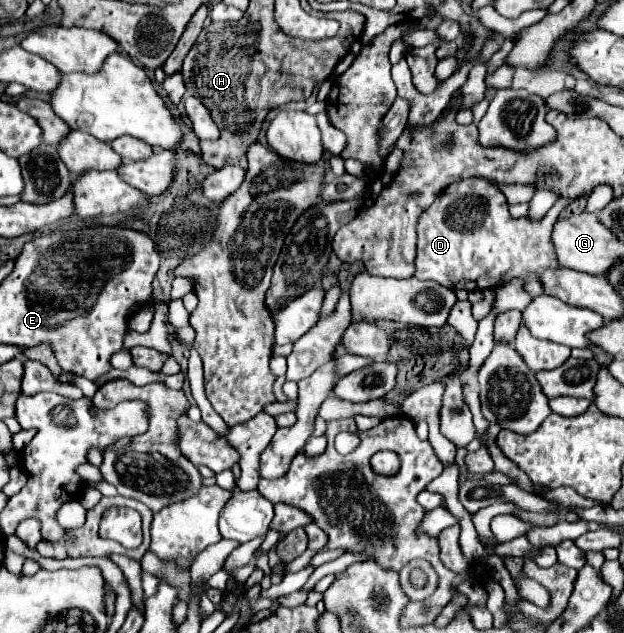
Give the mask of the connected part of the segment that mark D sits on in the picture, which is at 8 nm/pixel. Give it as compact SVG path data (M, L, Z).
M462 179L452 185L448 185L436 201L422 211L418 217L416 233L418 233L418 243L416 243L416 279L422 281L436 281L442 287L448 287L452 291L474 291L474 289L490 289L504 285L510 279L522 277L526 271L530 273L542 273L548 267L558 267L556 255L552 253L552 243L550 243L550 233L552 225L560 217L560 213L568 207L565 199L558 199L552 209L544 215L544 219L534 221L528 217L514 219L508 213L506 197L498 191L498 187L486 179Z

